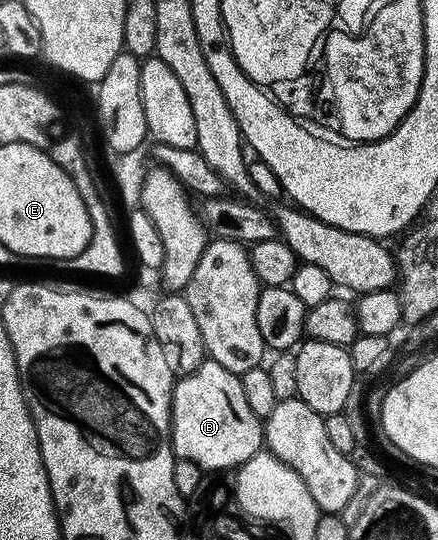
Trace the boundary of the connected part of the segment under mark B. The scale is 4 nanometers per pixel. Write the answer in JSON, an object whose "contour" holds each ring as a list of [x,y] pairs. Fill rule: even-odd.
{"contour":[[[204,361],[193,373],[182,376],[171,392],[171,448],[180,459],[193,461],[204,472],[230,472],[248,463],[265,447],[264,424],[249,409],[245,401],[245,389],[241,389],[238,375],[210,361]]]}

